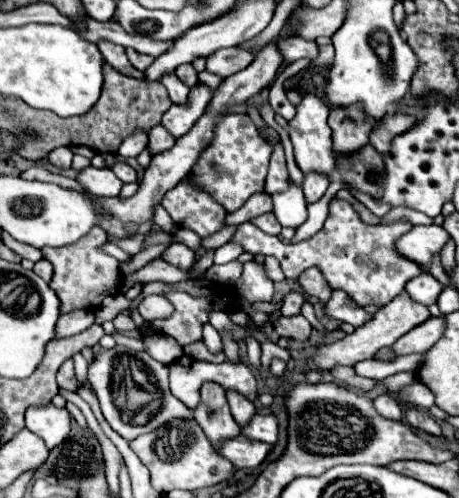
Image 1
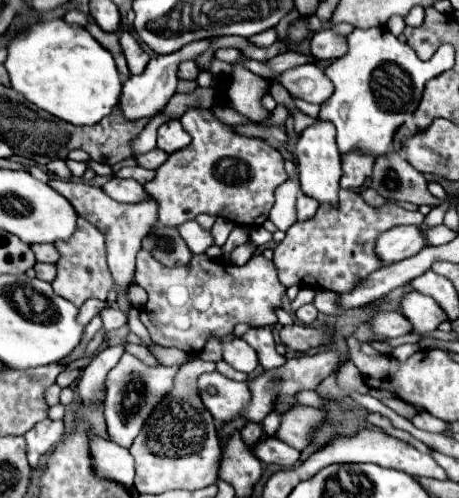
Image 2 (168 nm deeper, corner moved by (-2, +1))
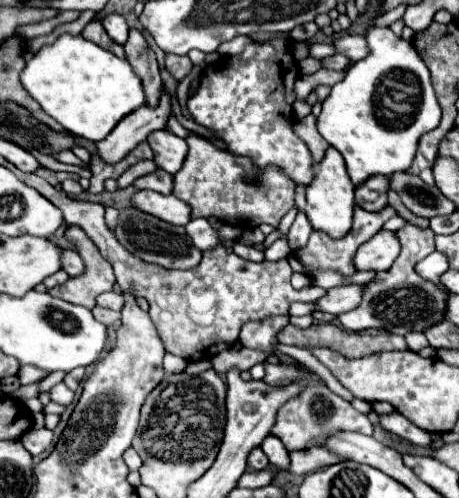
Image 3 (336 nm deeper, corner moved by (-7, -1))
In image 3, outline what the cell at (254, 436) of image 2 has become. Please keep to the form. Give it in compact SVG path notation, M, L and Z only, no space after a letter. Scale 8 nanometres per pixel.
M260 447L252 449L252 453L248 455L248 469L252 471L262 471L268 465L268 457L264 455L264 451Z

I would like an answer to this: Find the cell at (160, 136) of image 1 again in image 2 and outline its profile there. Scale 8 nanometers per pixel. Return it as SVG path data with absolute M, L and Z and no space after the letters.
M153 149L149 153L143 153L143 155L137 155L137 165L139 167L145 167L145 169L159 169L165 161L167 161L167 153L159 151L159 149Z

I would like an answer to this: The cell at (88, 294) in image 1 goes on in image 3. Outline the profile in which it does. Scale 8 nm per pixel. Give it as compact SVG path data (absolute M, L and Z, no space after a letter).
M70 225L66 227L64 237L68 243L74 245L74 249L84 259L86 271L78 277L70 277L66 283L58 287L52 287L50 293L68 303L76 303L76 305L92 309L96 305L96 297L100 293L112 291L116 285L112 265L104 261L100 249L96 247L96 243L92 243L92 239L84 233L84 229Z

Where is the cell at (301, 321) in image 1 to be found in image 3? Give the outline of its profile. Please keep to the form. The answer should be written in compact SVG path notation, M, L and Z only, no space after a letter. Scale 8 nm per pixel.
M314 323L308 329L298 329L294 325L288 325L288 327L284 327L278 333L278 341L284 343L284 345L296 345L296 347L302 347L302 349L326 347L326 349L338 351L346 359L360 359L360 357L366 357L366 355L372 355L372 353L380 353L380 351L406 351L408 349L404 337L400 337L400 335L374 335L372 337L372 335L366 335L366 333L346 331L346 329L342 329L338 325L332 325L332 323L322 323L322 325Z

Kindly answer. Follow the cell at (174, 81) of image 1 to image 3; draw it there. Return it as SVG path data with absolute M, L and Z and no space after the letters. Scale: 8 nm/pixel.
M190 133L186 137L190 147L180 173L174 175L172 195L188 203L192 217L216 217L222 223L234 225L240 231L250 231L262 223L278 227L280 219L294 205L296 183L276 165L256 167L248 157L232 155L216 147L210 139Z

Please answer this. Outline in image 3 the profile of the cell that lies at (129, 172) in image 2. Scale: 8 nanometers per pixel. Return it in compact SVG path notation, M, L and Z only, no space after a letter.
M158 169L150 175L144 175L144 177L138 177L134 183L132 183L136 189L152 189L152 191L158 191L158 193L164 193L168 195L172 191L172 175Z

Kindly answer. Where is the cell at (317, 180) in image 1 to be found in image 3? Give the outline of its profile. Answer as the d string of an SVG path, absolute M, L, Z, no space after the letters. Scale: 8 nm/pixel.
M300 211L296 215L296 221L292 223L290 231L288 231L288 241L290 241L290 251L294 253L294 249L300 249L306 245L308 237L312 233L312 223L308 219L308 215L304 211Z

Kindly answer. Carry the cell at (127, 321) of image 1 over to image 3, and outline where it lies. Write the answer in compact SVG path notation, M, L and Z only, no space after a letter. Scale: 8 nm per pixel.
M94 307L92 309L94 317L104 323L104 325L114 325L116 321L120 321L120 313L118 311L110 311L110 309L100 309L100 307Z

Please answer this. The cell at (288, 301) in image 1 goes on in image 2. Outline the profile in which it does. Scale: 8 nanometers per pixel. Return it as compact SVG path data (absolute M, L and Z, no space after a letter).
M303 305L303 307L299 307L297 309L297 319L301 321L301 323L305 323L305 325L309 325L309 323L313 323L315 321L315 317L319 315L319 311L313 307L313 305Z

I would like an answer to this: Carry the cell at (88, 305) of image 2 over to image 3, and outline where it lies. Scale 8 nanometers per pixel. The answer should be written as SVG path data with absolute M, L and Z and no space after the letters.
M118 289L114 291L108 291L108 293L102 293L98 299L96 299L96 305L98 307L106 307L106 309L114 309L114 311L120 311L122 305L124 305L124 297Z

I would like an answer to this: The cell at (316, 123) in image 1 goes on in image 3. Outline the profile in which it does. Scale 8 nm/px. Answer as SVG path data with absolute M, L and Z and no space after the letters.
M328 147L324 159L314 167L312 185L306 187L306 215L312 221L314 229L328 233L330 237L344 237L352 225L352 209L354 209L354 185L344 169L344 161L334 147Z

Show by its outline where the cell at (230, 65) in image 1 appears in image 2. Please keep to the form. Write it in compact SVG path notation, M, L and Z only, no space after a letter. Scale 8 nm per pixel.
M287 51L287 53L281 53L275 59L267 61L267 65L273 71L277 71L277 73L283 73L287 69L293 69L293 67L299 67L299 65L305 65L305 63L317 63L317 59L313 55L303 55L303 53Z

